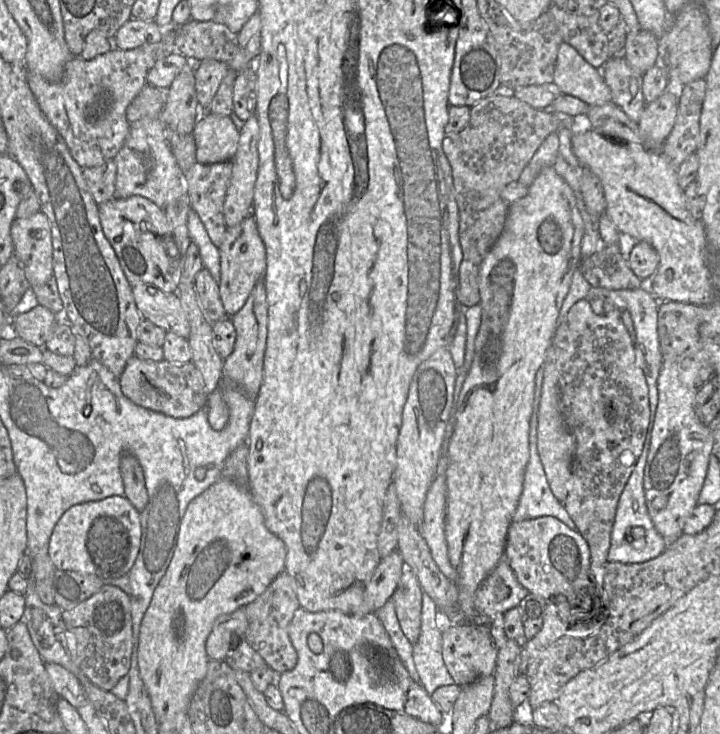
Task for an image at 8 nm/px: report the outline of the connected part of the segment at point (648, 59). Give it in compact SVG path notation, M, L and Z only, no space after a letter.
M647 30L627 32L625 59L639 74L643 74L660 62L660 45L658 38Z

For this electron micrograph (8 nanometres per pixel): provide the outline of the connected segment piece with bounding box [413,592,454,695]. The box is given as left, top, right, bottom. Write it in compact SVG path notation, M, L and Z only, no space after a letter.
M428 593L422 594L421 630L418 641L413 645L413 659L419 674L419 683L429 695L445 685L453 685L454 680L449 674L442 655L442 631L441 614L435 601Z

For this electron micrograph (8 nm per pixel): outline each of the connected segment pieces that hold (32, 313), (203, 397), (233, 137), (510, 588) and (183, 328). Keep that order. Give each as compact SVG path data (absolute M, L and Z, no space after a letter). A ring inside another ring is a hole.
M40 305L9 317L17 337L40 348L45 348L45 343L52 336L58 319L61 318Z
M132 356L118 379L122 393L134 404L173 418L188 418L205 407L208 393L203 377L192 361L173 363Z
M201 114L193 128L196 160L211 164L232 160L236 154L240 131L229 115Z
M503 556L476 591L476 614L489 617L490 625L496 613L504 615L509 609L517 607L528 594L529 591L519 583L509 562Z
M144 283L133 285L132 292L143 319L188 339L190 323L176 292L165 292Z

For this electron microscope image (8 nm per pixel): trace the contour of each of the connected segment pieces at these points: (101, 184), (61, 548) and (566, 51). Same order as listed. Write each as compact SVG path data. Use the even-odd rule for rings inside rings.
M114 160L83 169L85 183L98 205L115 197L116 174Z
M125 496L73 505L57 521L48 545L56 569L95 575L113 580L128 575L141 542L140 514Z
M566 42L558 48L553 82L562 94L574 96L589 106L612 102L611 91L600 69L589 64Z

